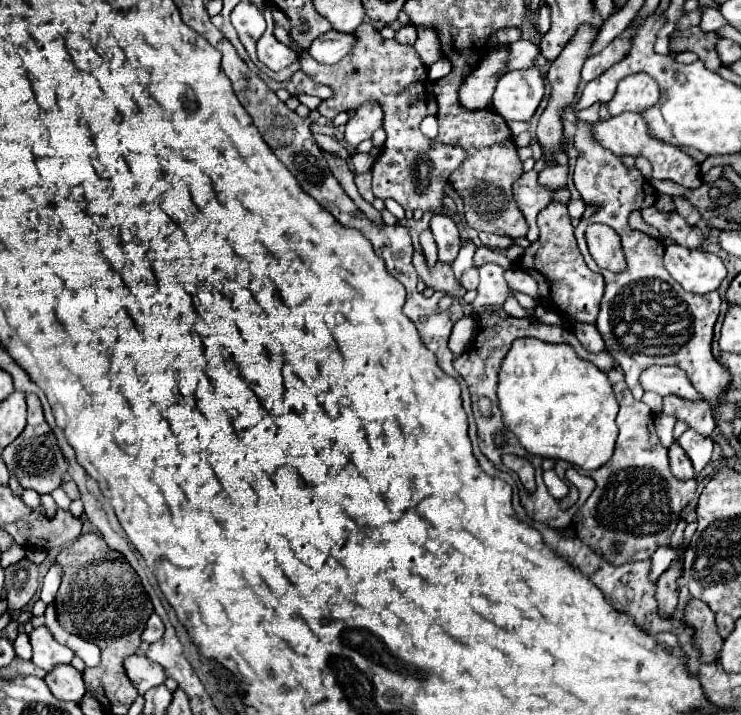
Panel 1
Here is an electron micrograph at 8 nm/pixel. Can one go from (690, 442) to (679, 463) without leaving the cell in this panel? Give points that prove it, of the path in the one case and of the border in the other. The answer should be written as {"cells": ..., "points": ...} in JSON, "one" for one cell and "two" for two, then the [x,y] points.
{"cells":"two","points":[[675,440],[681,447],[681,450],[689,457],[697,474]]}

